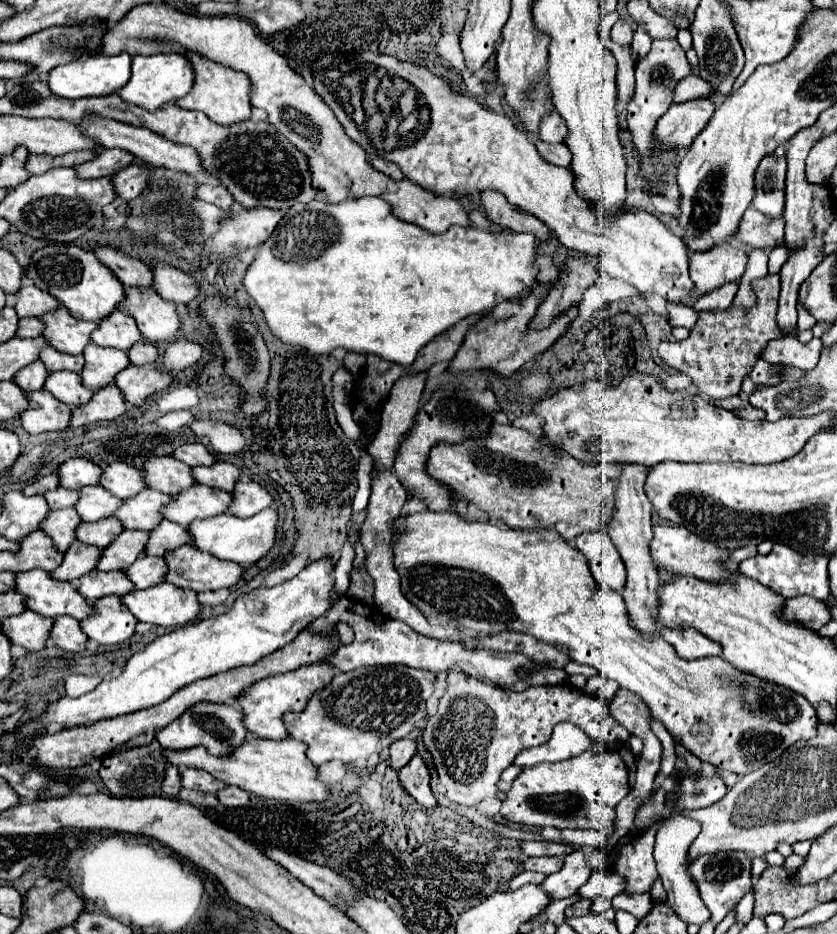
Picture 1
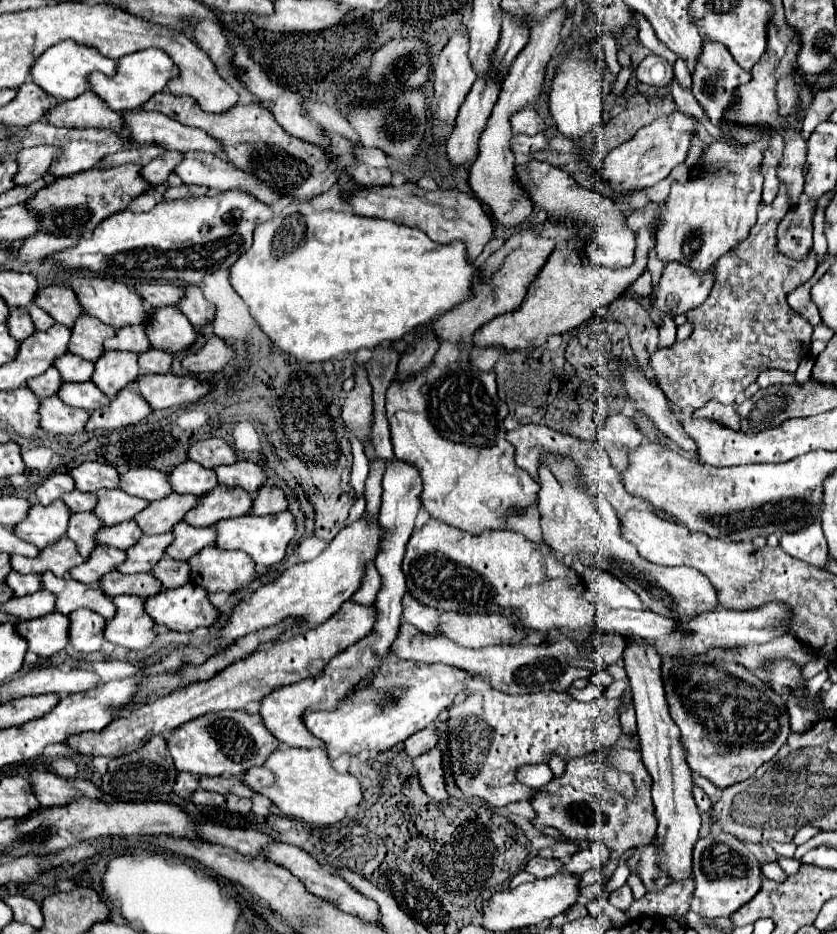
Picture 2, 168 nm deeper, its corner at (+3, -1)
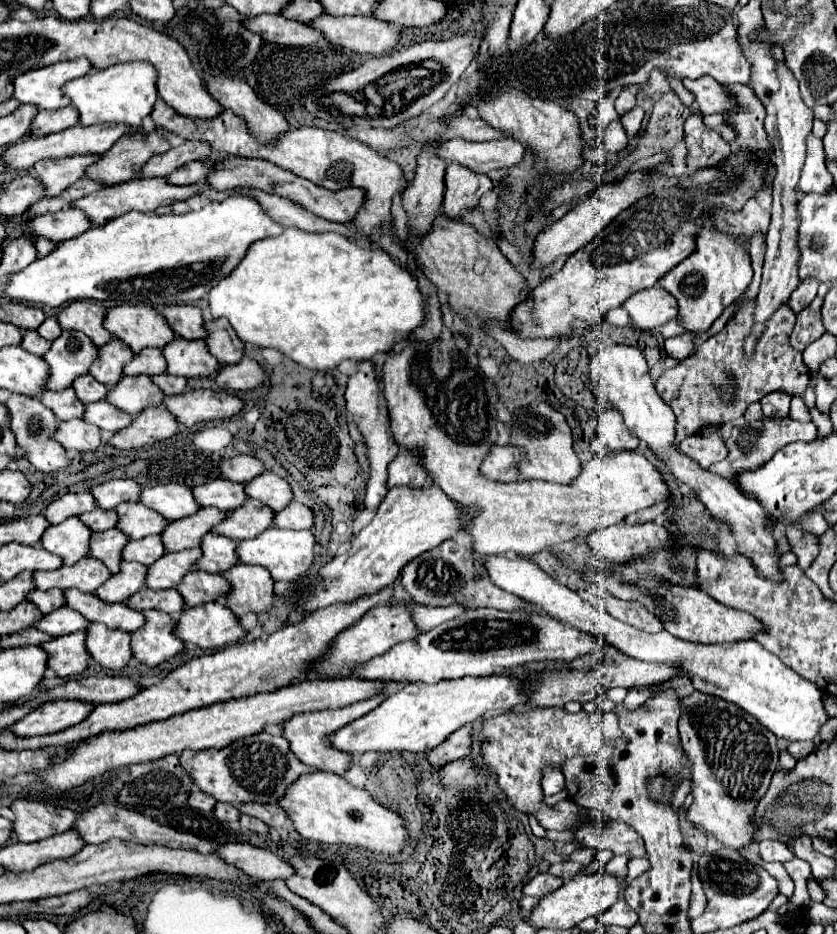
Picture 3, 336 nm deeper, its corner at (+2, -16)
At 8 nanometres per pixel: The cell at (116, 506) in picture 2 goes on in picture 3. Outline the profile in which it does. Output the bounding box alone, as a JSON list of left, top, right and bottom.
[116,502,168,540]

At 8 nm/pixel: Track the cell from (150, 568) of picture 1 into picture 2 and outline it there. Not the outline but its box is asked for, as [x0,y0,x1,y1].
[153,555,191,589]

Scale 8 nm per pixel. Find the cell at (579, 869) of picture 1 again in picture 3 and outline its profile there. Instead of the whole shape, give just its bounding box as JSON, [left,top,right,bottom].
[582,850,614,874]

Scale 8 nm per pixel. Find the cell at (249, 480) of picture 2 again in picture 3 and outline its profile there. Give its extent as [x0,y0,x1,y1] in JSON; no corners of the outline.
[244,472,292,512]

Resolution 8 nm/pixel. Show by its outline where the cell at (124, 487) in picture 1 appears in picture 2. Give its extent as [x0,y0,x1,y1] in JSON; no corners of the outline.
[121,467,173,501]

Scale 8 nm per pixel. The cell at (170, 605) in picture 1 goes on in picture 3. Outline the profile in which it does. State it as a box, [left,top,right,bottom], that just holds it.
[174,602,246,650]

